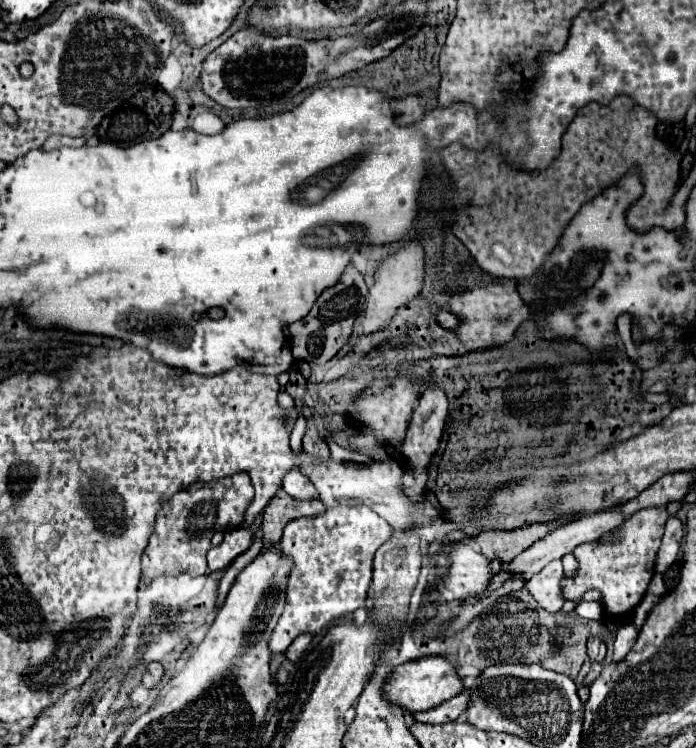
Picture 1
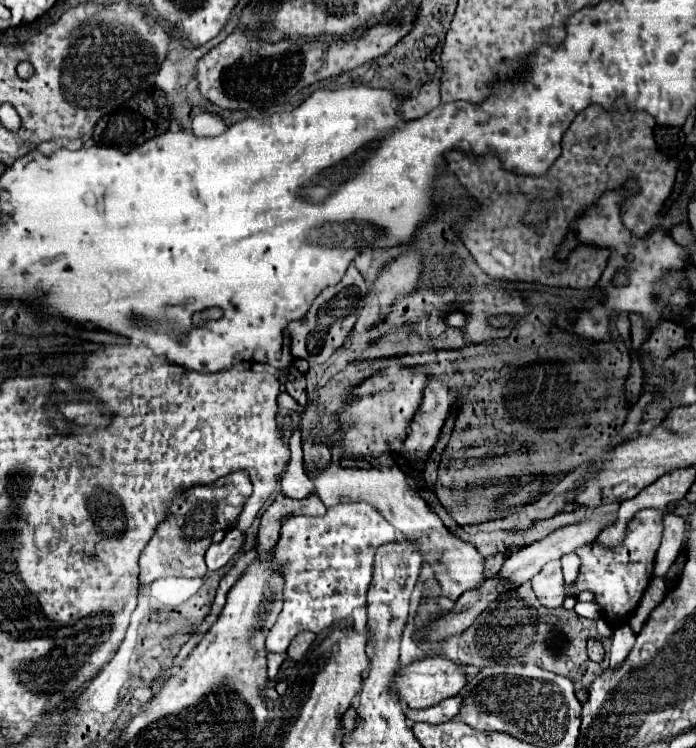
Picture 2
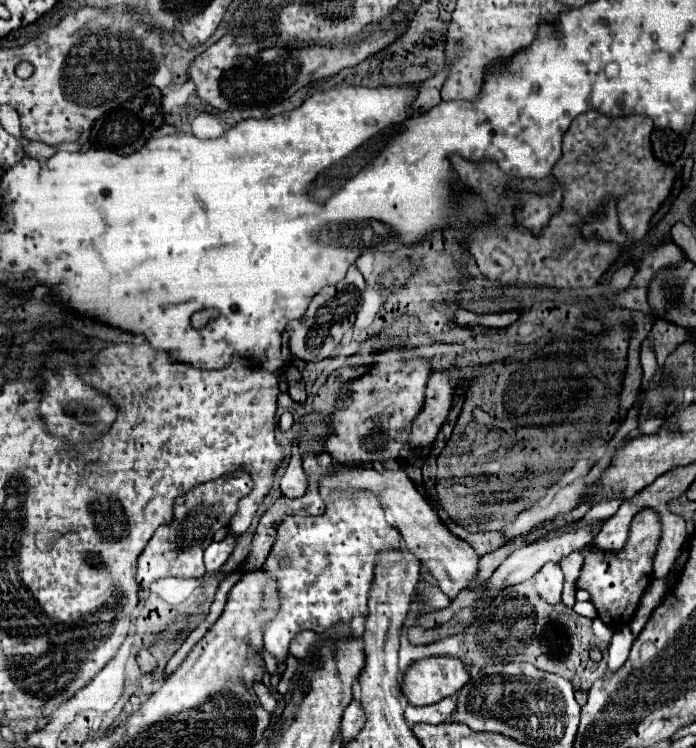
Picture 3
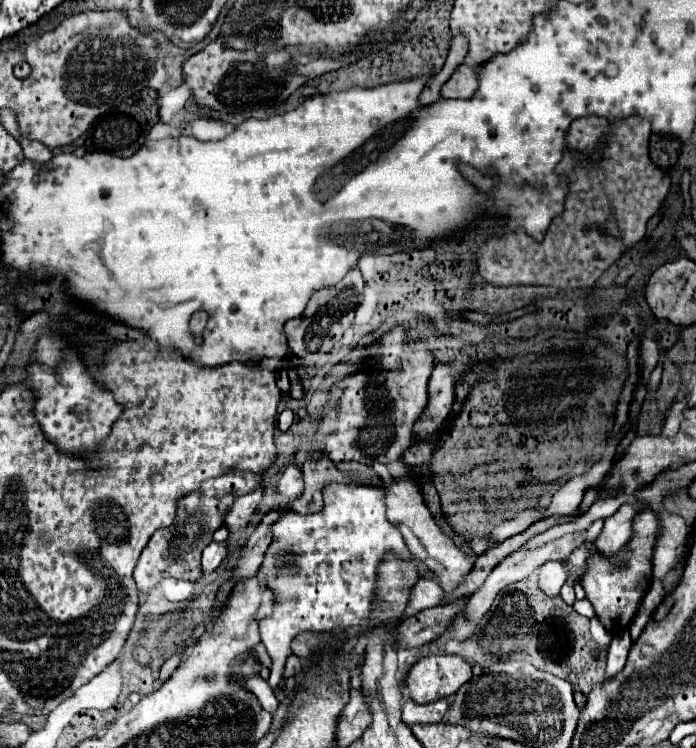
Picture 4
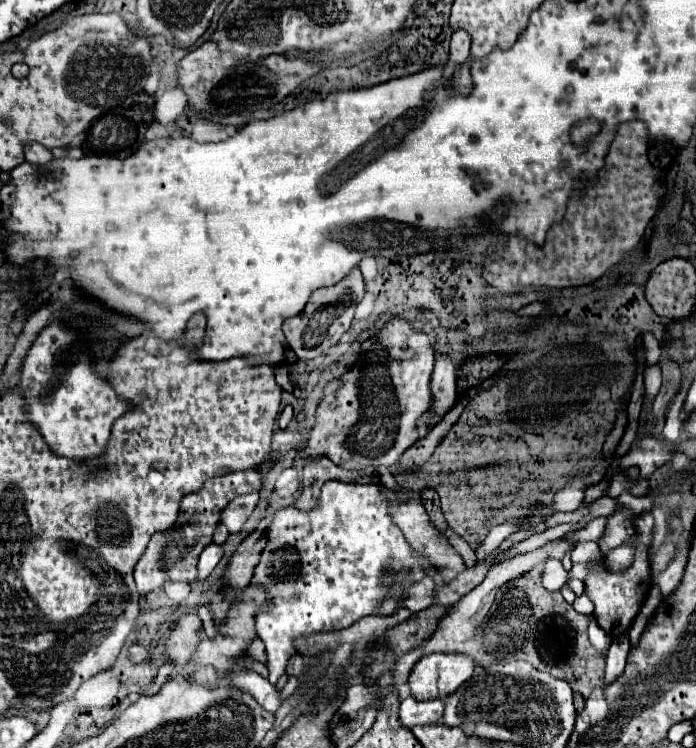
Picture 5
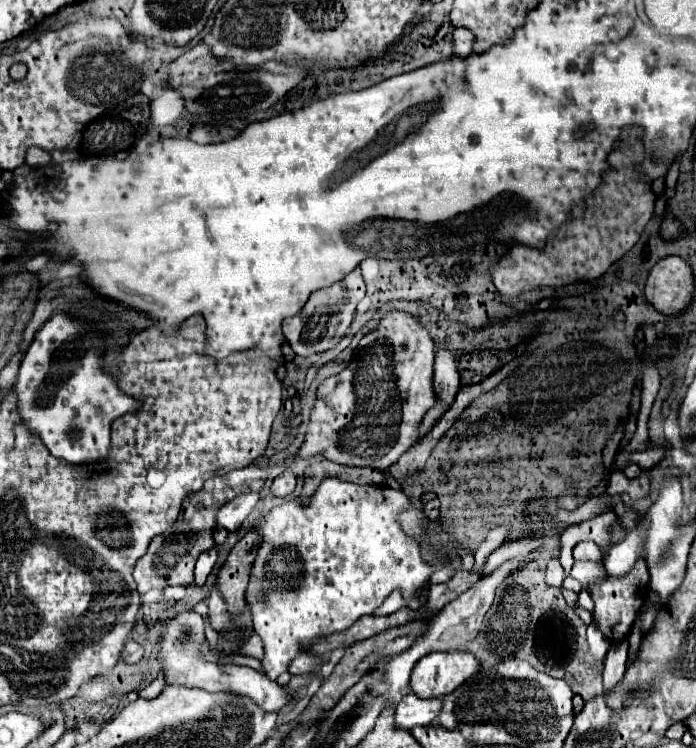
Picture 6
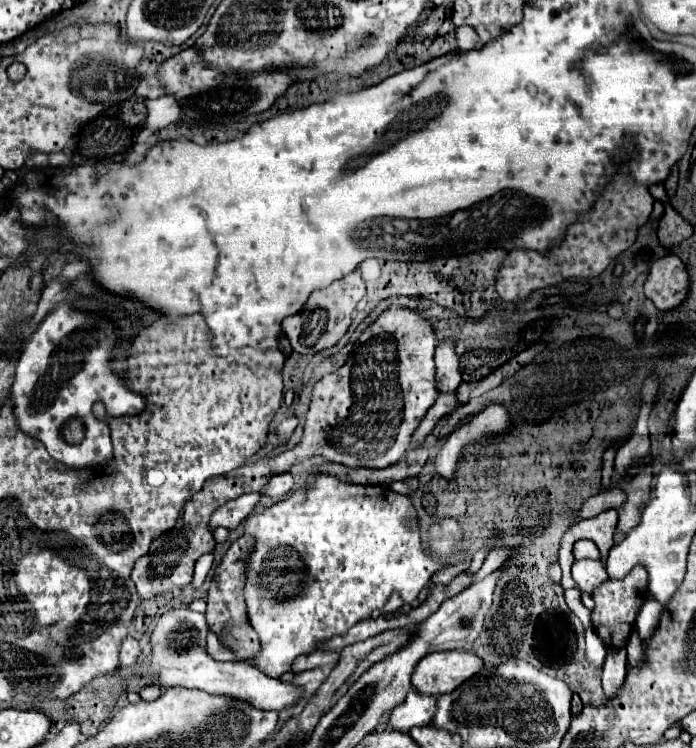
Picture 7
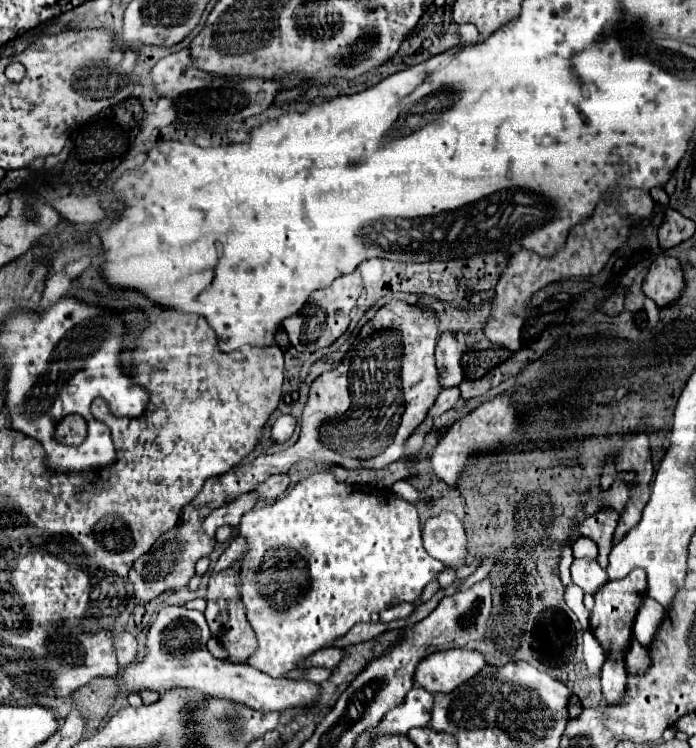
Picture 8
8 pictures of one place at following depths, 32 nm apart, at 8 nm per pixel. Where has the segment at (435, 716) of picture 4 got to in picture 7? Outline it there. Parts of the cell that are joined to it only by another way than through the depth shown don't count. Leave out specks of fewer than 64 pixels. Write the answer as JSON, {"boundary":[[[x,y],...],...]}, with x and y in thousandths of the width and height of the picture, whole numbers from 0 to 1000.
{"boundary":[[[589,922],[580,941],[572,941],[557,960],[557,973],[569,979],[586,979],[595,971],[615,971],[624,957],[626,933]]]}

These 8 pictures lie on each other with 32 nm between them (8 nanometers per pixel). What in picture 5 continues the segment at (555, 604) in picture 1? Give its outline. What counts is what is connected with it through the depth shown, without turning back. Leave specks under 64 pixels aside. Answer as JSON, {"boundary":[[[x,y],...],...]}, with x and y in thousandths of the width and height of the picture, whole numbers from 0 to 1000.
{"boundary":[[[787,749],[782,767],[779,767],[779,778],[787,789],[805,789],[810,783],[810,778],[816,775],[816,765],[807,759],[805,749]]]}

